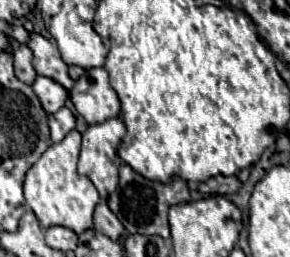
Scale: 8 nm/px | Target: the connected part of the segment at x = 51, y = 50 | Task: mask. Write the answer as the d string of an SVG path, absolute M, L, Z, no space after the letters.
M31 32L29 40L27 40L27 46L33 52L33 68L35 68L37 74L43 74L43 76L49 76L49 78L57 80L67 90L73 86L73 80L69 78L69 68L61 60L59 50L51 40L43 38L41 34Z

